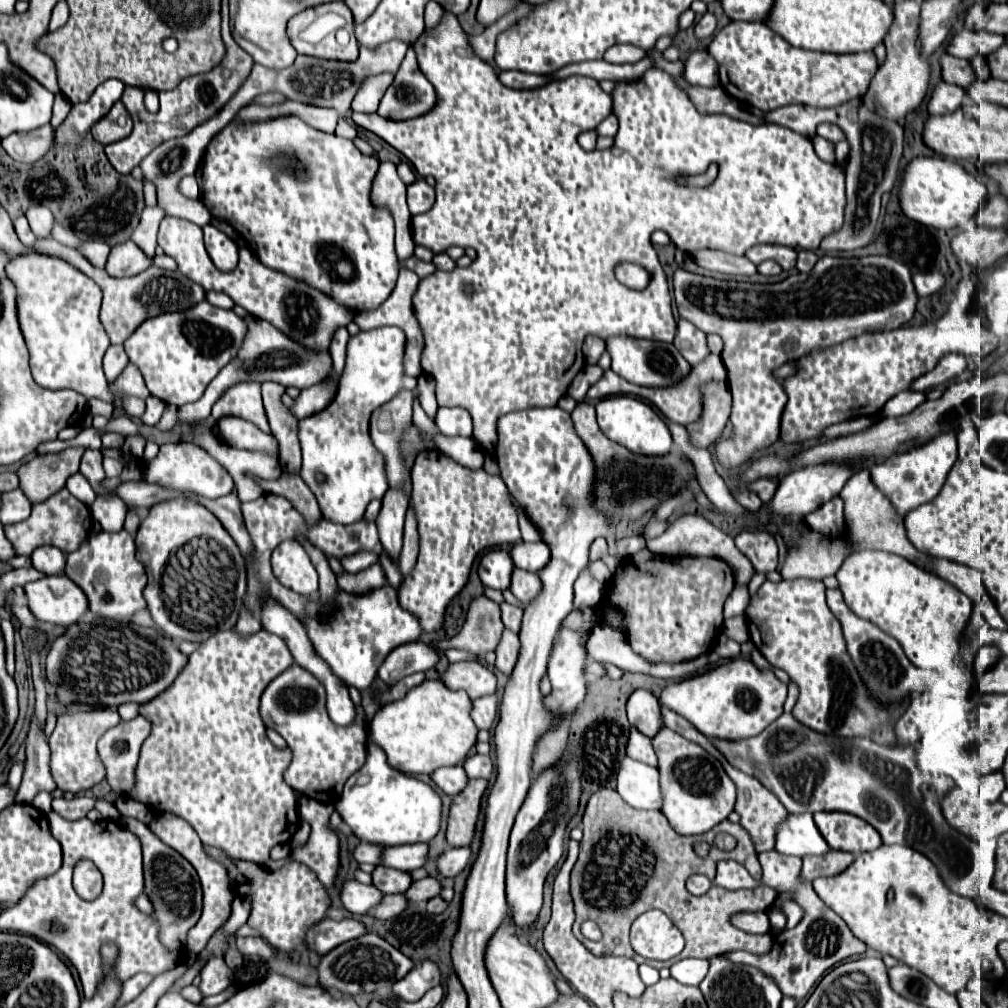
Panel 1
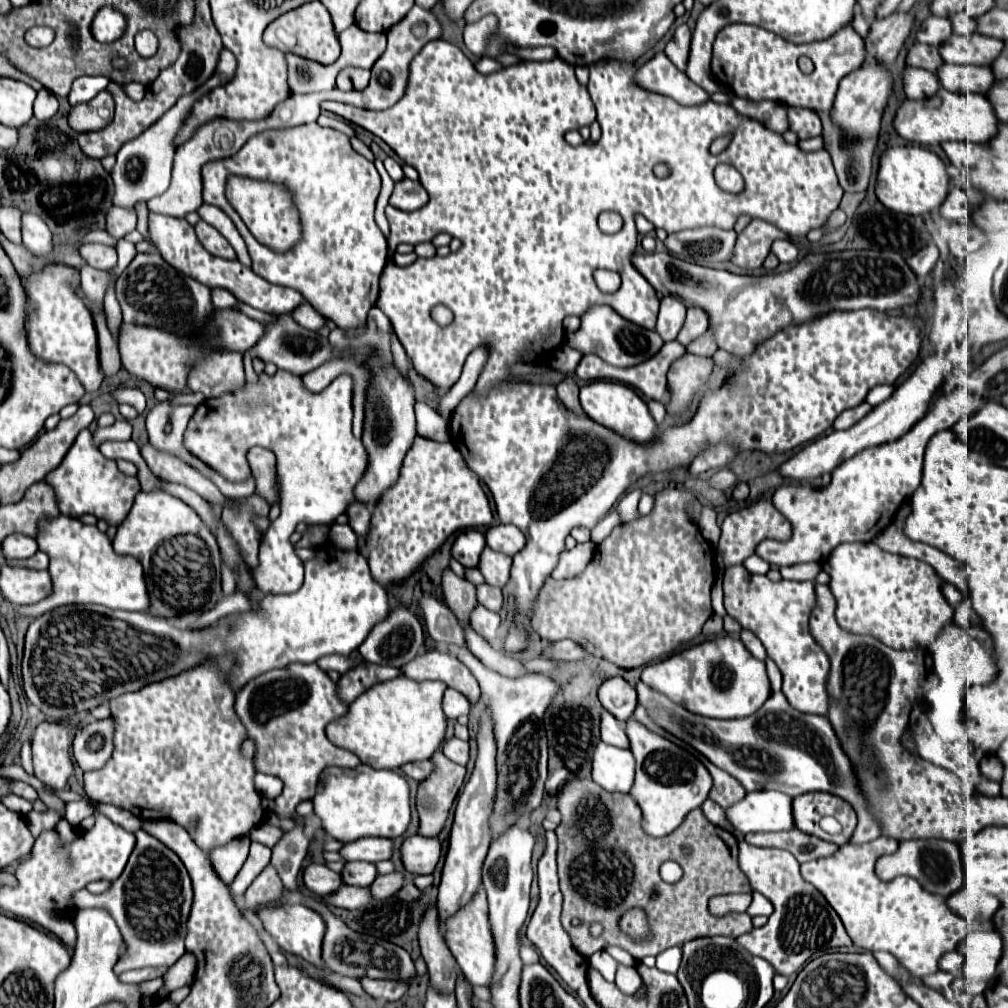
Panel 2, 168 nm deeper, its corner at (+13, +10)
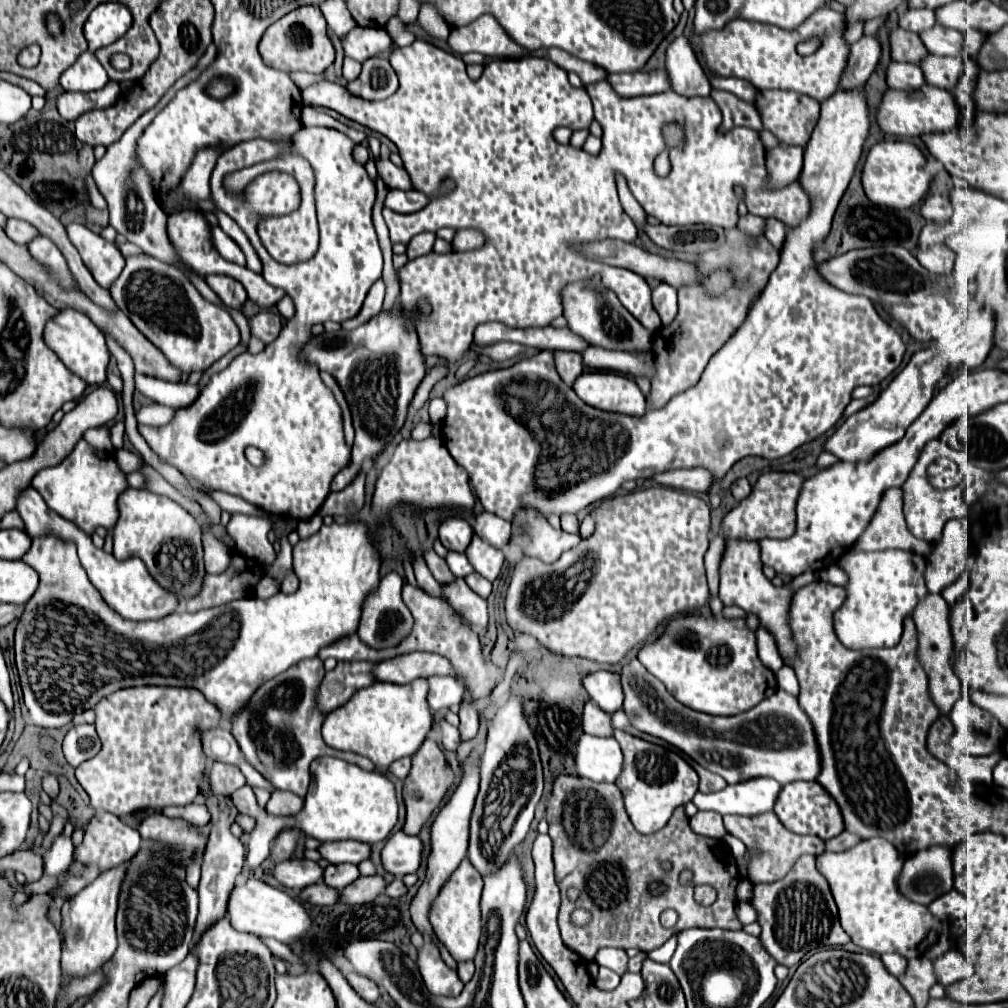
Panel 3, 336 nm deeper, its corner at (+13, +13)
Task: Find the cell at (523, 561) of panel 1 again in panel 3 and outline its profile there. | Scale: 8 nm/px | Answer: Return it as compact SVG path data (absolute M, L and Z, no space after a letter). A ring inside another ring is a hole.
M482 512L482 514L476 516L474 534L478 534L482 540L492 544L494 548L502 548L502 546L506 546L510 542L512 526L510 526L510 522L498 518L494 514Z

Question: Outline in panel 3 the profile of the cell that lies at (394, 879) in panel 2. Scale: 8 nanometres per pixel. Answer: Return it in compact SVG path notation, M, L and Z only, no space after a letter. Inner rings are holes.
M360 876L354 884L350 884L350 888L342 890L342 900L346 904L368 904L370 900L374 900L384 888L388 886L388 882L382 876Z

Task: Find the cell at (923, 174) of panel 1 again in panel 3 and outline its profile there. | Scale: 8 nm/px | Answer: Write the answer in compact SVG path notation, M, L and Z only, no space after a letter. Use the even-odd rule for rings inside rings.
M892 140L892 142L878 142L876 146L872 146L872 150L866 156L862 184L866 196L870 196L874 204L906 210L916 206L928 194L932 176L926 170L926 156L920 148L916 148L910 142Z

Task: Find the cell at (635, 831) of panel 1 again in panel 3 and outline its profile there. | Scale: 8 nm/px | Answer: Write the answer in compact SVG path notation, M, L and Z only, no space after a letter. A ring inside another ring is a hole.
M566 774L554 780L546 820L550 824L548 834L554 842L556 882L562 892L558 914L562 940L584 960L592 962L596 952L604 946L652 952L670 936L686 928L742 930L742 922L736 916L736 886L740 882L738 868L734 860L722 862L708 838L690 828L690 818L686 816L684 806L674 810L666 828L644 836L632 828L622 792L618 792L614 784L598 784L594 780ZM662 860L672 862L670 872L660 868ZM684 868L694 872L694 882L690 886L678 882ZM694 884L710 884L716 888L718 900L712 906L698 904L694 900ZM568 888L576 888L580 896L570 900L566 894ZM574 908L586 908L592 912L592 922L584 928L574 926L570 922ZM668 908L678 912L678 922L670 930L660 924L660 914Z

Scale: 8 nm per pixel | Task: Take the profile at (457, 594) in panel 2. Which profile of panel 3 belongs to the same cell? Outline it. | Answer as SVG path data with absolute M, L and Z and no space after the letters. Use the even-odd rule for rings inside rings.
M434 550L426 552L426 554L424 554L424 560L426 560L426 564L428 564L432 576L434 576L440 584L452 584L452 582L456 582L456 576L450 572L446 560L440 558Z

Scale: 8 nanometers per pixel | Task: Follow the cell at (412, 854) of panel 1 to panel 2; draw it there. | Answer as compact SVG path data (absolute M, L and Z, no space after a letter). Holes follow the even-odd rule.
M364 837L352 843L344 843L338 851L344 861L368 861L378 863L390 859L392 855L392 841L380 837Z

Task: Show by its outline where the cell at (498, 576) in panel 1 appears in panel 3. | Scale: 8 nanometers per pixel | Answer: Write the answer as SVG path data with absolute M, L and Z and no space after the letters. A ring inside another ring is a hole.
M450 518L440 526L440 542L454 552L464 552L474 536L472 526L462 518Z

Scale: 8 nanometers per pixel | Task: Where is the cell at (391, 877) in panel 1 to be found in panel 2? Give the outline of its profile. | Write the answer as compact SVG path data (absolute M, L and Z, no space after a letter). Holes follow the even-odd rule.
M356 861L356 863L344 863L342 869L342 881L346 885L354 885L354 887L368 887L374 879L376 879L376 867L364 861Z

